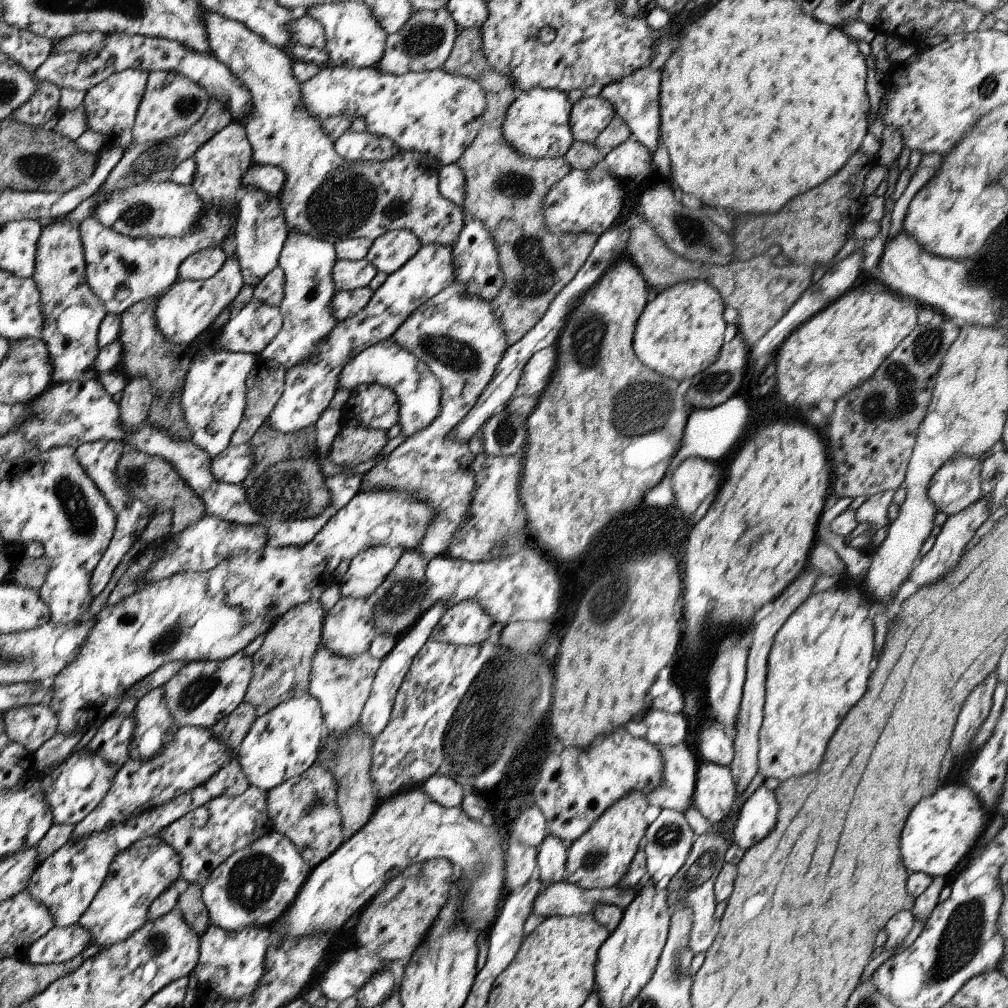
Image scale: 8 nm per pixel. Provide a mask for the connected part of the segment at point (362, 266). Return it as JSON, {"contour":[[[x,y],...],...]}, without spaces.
{"contour":[[[365,258],[359,261],[337,259],[332,269],[332,280],[336,291],[351,291],[368,287],[368,283],[377,273],[377,268]]]}

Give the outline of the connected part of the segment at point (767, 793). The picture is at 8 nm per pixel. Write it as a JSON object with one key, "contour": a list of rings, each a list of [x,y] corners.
{"contour":[[[760,785],[739,810],[733,828],[733,842],[747,851],[760,838],[764,838],[766,832],[770,832],[778,811],[775,791]]]}

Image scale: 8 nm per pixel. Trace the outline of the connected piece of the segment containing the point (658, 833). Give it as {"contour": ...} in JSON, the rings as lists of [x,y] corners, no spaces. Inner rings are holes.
{"contour":[[[662,809],[656,820],[648,825],[644,838],[647,862],[646,878],[650,878],[652,883],[656,883],[664,876],[673,877],[686,862],[686,857],[689,855],[695,839],[696,836],[683,812]]]}

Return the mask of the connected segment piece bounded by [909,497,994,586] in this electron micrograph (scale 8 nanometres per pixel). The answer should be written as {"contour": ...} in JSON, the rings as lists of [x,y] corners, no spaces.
{"contour":[[[980,497],[974,504],[960,512],[953,515],[948,515],[947,519],[942,521],[942,529],[934,540],[934,545],[927,554],[919,559],[920,565],[914,568],[910,573],[909,579],[912,582],[916,582],[918,586],[924,586],[924,584],[932,584],[932,580],[940,580],[940,576],[946,572],[946,570],[952,570],[956,560],[960,560],[964,548],[968,541],[974,536],[976,530],[989,520],[993,518],[994,514],[991,514],[991,506],[989,500],[986,497]]]}

